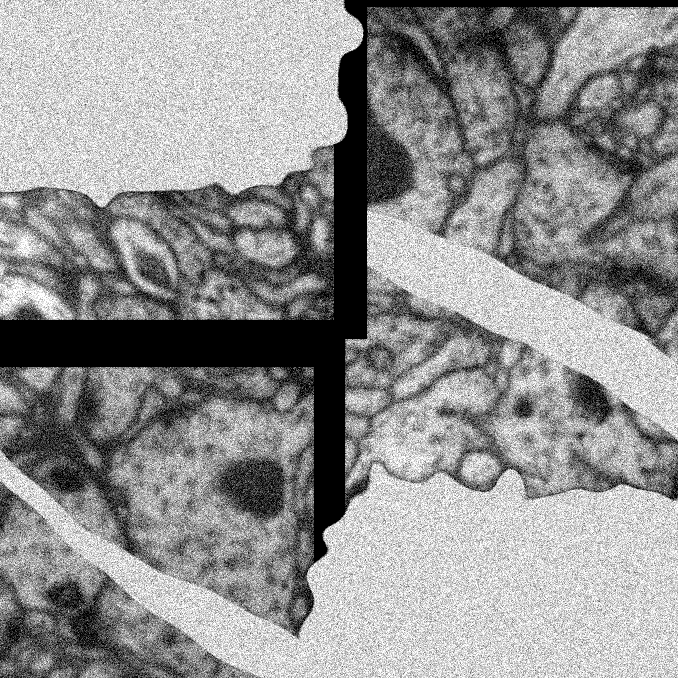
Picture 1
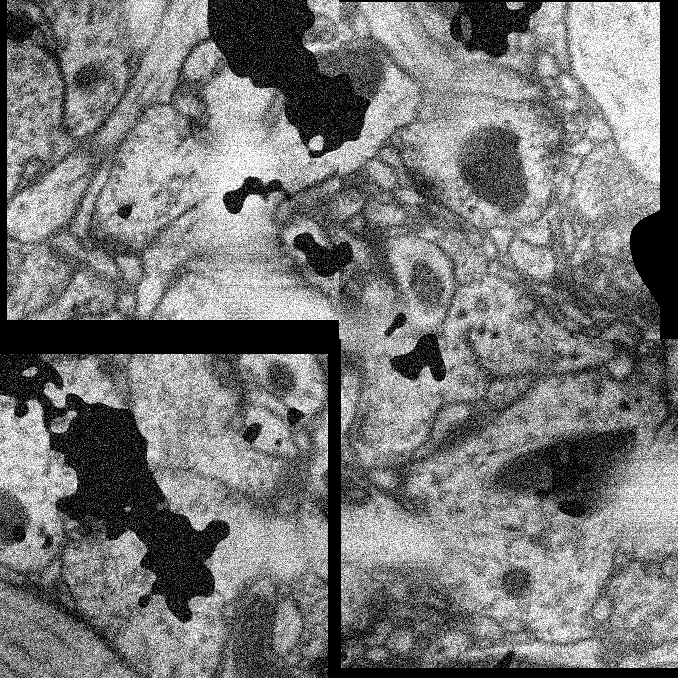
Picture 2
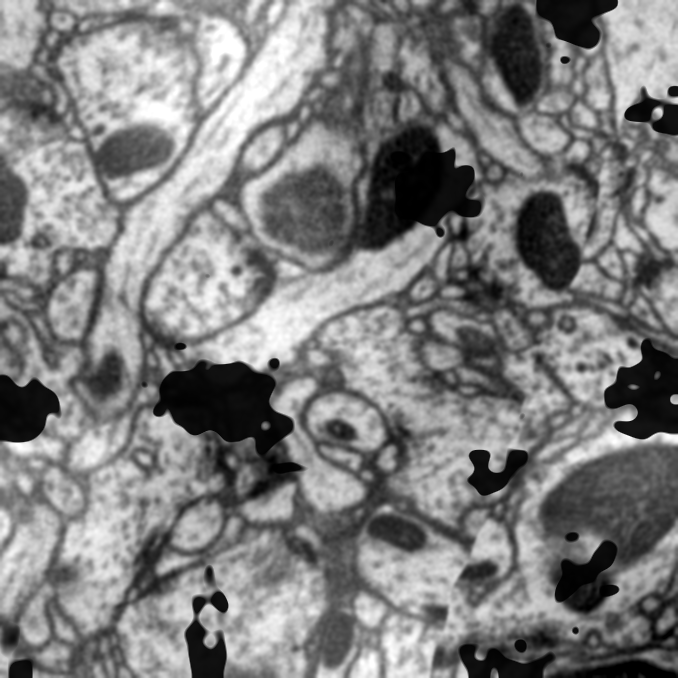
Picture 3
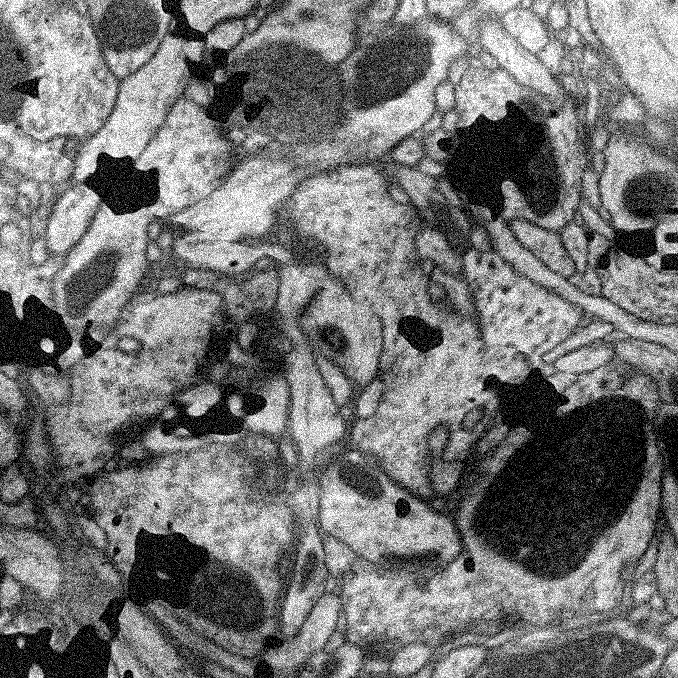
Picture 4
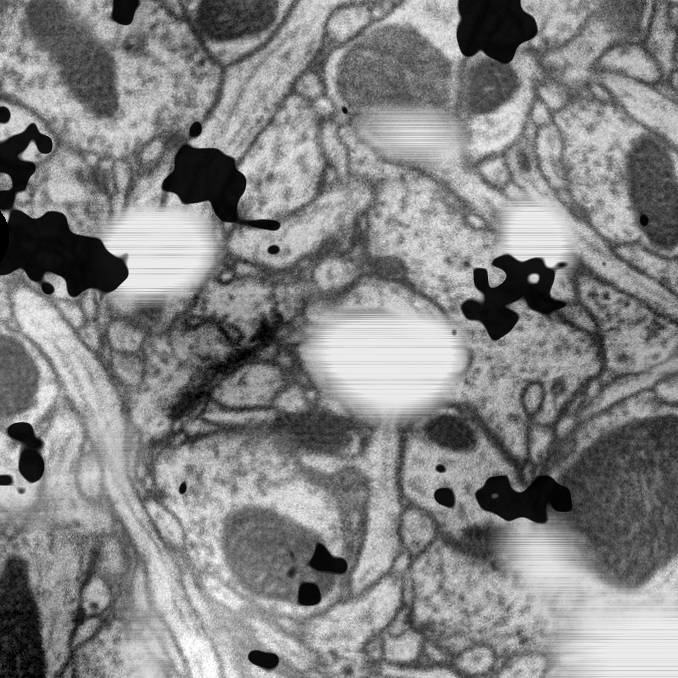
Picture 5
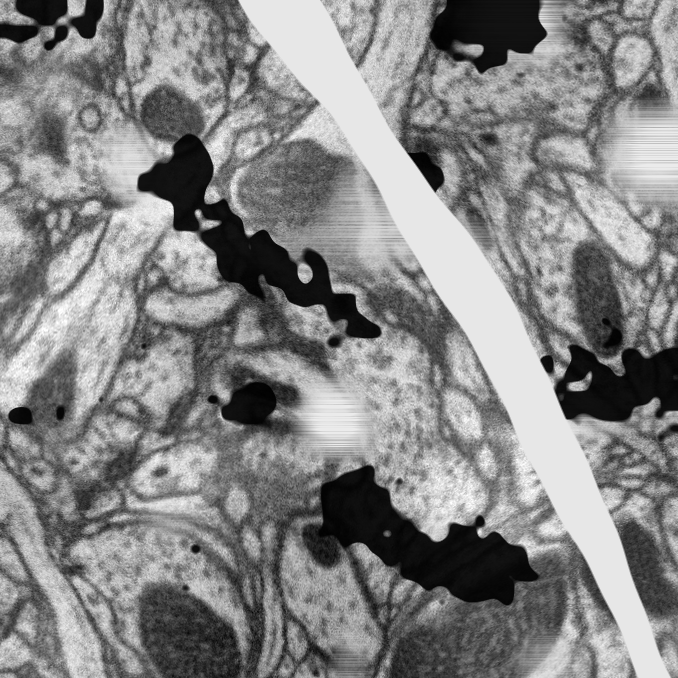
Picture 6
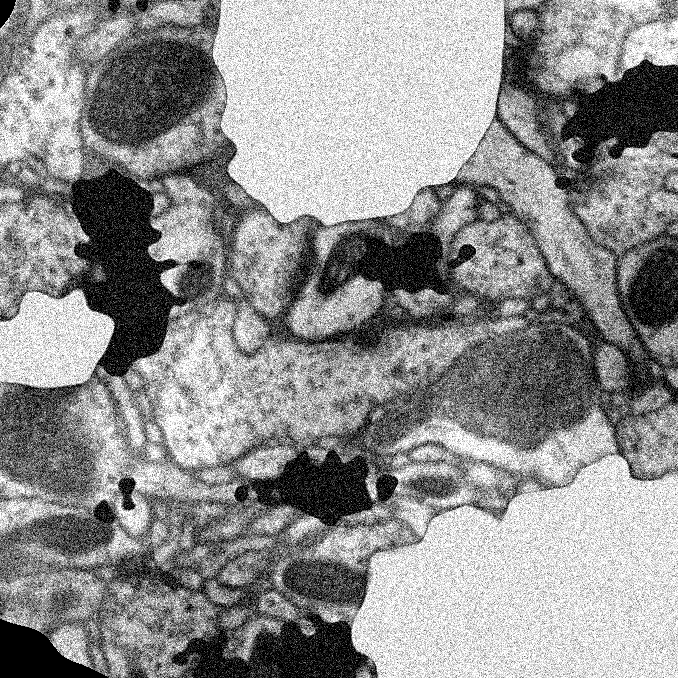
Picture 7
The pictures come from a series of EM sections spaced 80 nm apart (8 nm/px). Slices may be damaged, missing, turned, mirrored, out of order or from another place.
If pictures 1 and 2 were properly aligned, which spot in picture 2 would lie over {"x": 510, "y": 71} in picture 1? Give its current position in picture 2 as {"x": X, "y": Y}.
{"x": 122, "y": 41}

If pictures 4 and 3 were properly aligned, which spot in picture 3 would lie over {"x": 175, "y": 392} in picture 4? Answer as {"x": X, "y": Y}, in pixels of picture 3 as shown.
{"x": 184, "y": 506}

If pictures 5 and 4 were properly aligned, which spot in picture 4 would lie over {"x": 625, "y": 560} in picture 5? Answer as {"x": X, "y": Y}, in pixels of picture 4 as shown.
{"x": 565, "y": 545}

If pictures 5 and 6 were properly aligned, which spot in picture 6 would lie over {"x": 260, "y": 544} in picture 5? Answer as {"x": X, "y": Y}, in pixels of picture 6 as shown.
{"x": 180, "y": 631}

